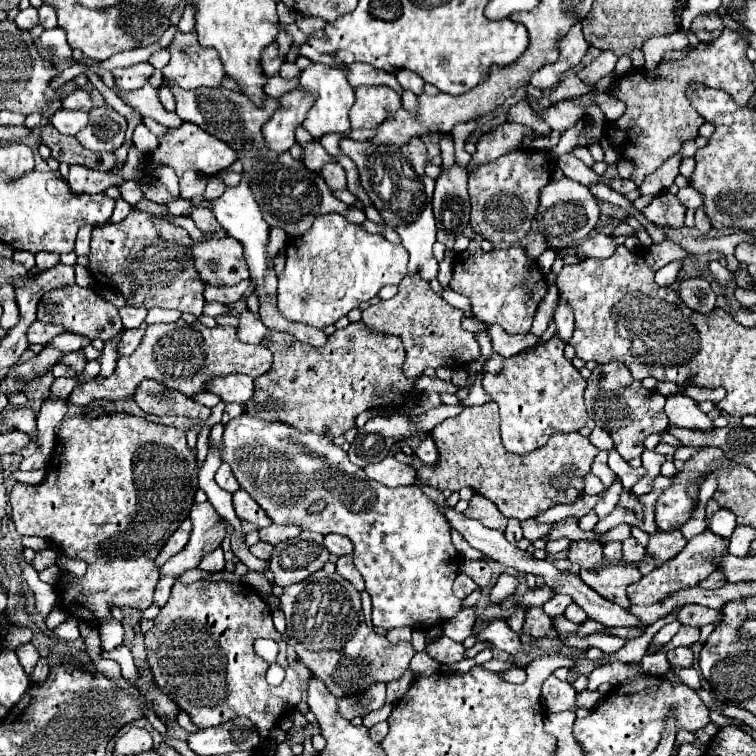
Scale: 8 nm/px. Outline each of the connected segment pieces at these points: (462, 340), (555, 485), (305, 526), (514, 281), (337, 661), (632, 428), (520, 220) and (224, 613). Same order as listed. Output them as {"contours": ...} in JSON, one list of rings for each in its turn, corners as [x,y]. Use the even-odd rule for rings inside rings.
{"contours":[[[[408,276],[398,284],[398,294],[390,300],[378,302],[362,312],[362,324],[372,332],[394,334],[402,340],[406,350],[406,362],[402,372],[406,378],[418,378],[424,374],[424,368],[450,368],[458,370],[480,358],[480,344],[472,332],[462,328],[464,314],[444,302],[430,284],[424,280],[408,280]]],[[[488,402],[482,406],[466,406],[462,414],[444,420],[432,430],[432,438],[440,450],[436,466],[426,466],[418,458],[398,452],[394,457],[416,468],[420,480],[438,490],[460,490],[470,486],[474,492],[492,500],[506,518],[528,520],[554,504],[570,504],[582,494],[584,476],[590,472],[592,460],[598,448],[578,432],[556,432],[548,438],[548,444],[536,452],[516,458],[508,456],[500,442],[498,430],[498,406]]],[[[242,414],[234,420],[230,420],[226,426],[224,426],[224,442],[222,442],[222,460],[228,462],[232,466],[232,472],[236,476],[236,480],[240,482],[240,488],[246,490],[248,494],[252,494],[252,498],[266,510],[266,514],[272,518],[272,522],[276,524],[294,524],[294,526],[300,526],[302,530],[312,530],[312,532],[320,532],[320,534],[344,534],[352,540],[354,544],[354,566],[356,570],[362,574],[364,582],[366,582],[366,592],[370,594],[372,598],[372,622],[374,626],[382,626],[386,630],[390,628],[398,628],[398,626],[412,626],[412,628],[434,628],[434,626],[440,626],[442,622],[454,618],[460,608],[462,608],[462,600],[454,596],[452,592],[452,582],[458,574],[458,568],[460,568],[460,554],[456,552],[456,548],[452,546],[452,540],[450,540],[450,524],[444,520],[444,516],[440,516],[440,512],[436,512],[436,506],[434,502],[422,494],[422,490],[412,484],[412,486],[398,486],[398,488],[388,488],[388,486],[382,486],[374,480],[368,480],[364,476],[364,470],[356,464],[350,462],[348,454],[336,446],[332,442],[330,436],[324,436],[324,434],[316,434],[316,432],[300,432],[298,428],[290,426],[290,424],[284,424],[284,422],[268,422],[268,420],[260,420],[260,418],[250,418],[248,414]],[[316,500],[324,500],[326,502],[326,508],[324,512],[320,514],[310,514],[308,512],[308,504],[316,502]]],[[[476,240],[454,260],[454,276],[450,288],[472,302],[474,316],[486,326],[502,326],[508,334],[530,332],[538,302],[544,298],[548,284],[536,262],[530,262],[524,246],[500,248],[484,252]]],[[[320,570],[318,580],[304,580],[284,588],[284,594],[280,596],[280,600],[282,600],[282,612],[286,614],[286,634],[300,662],[312,672],[312,676],[320,678],[330,690],[330,694],[336,698],[356,696],[378,682],[388,684],[392,680],[398,680],[408,670],[408,664],[412,656],[416,654],[412,642],[406,640],[406,642],[392,644],[388,642],[386,636],[380,636],[370,626],[366,626],[362,606],[360,606],[360,592],[348,580],[344,580],[338,572],[324,574]]],[[[604,364],[596,366],[592,370],[592,376],[588,378],[588,386],[584,392],[584,402],[588,416],[598,424],[616,424],[614,428],[608,428],[614,450],[624,458],[632,460],[638,458],[644,452],[644,440],[650,434],[660,434],[668,428],[668,418],[664,412],[666,398],[658,394],[656,390],[646,390],[638,380],[634,380],[622,364]]],[[[520,148],[518,152],[508,152],[494,162],[472,170],[468,176],[472,204],[470,226],[476,234],[502,246],[518,244],[528,234],[530,220],[540,206],[540,190],[550,182],[548,168],[554,168],[554,162],[544,154],[546,152]]],[[[198,580],[192,584],[176,582],[172,588],[172,594],[170,594],[170,600],[160,610],[160,614],[154,618],[152,630],[144,636],[144,646],[146,646],[146,660],[152,670],[156,686],[180,710],[184,710],[198,728],[218,726],[218,724],[224,724],[238,716],[246,716],[254,722],[260,740],[268,742],[270,732],[284,718],[288,718],[296,710],[298,702],[302,700],[300,678],[286,662],[286,642],[280,638],[280,632],[272,624],[270,608],[258,596],[258,592],[254,588],[250,590],[250,586],[246,586],[246,584],[242,586],[242,584],[210,582],[210,580]],[[258,638],[272,638],[278,642],[280,652],[278,652],[276,662],[286,670],[286,678],[278,688],[268,686],[264,680],[268,662],[262,660],[252,648],[254,640],[258,640]]]]}

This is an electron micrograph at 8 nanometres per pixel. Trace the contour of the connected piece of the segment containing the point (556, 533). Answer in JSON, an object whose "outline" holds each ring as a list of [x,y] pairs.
{"outline":[[[566,518],[556,524],[556,528],[552,530],[552,534],[546,540],[556,540],[562,536],[566,536],[570,540],[582,540],[582,538],[586,538],[586,532],[578,528],[578,522],[574,518]]]}

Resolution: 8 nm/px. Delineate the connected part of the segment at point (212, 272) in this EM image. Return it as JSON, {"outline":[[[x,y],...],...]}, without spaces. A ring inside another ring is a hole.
{"outline":[[[206,238],[192,244],[194,268],[210,286],[234,286],[248,278],[242,246],[234,238]]]}

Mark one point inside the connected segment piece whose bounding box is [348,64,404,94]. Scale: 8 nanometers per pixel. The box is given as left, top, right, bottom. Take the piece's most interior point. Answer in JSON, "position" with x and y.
{"position":[358,74]}

